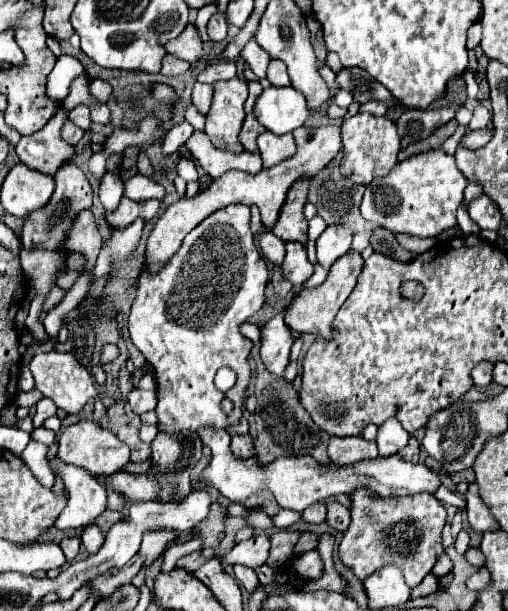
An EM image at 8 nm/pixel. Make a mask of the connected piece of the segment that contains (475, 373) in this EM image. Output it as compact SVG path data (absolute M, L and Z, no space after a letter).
M478 363L472 369L472 383L478 387L486 387L492 383L492 363Z

